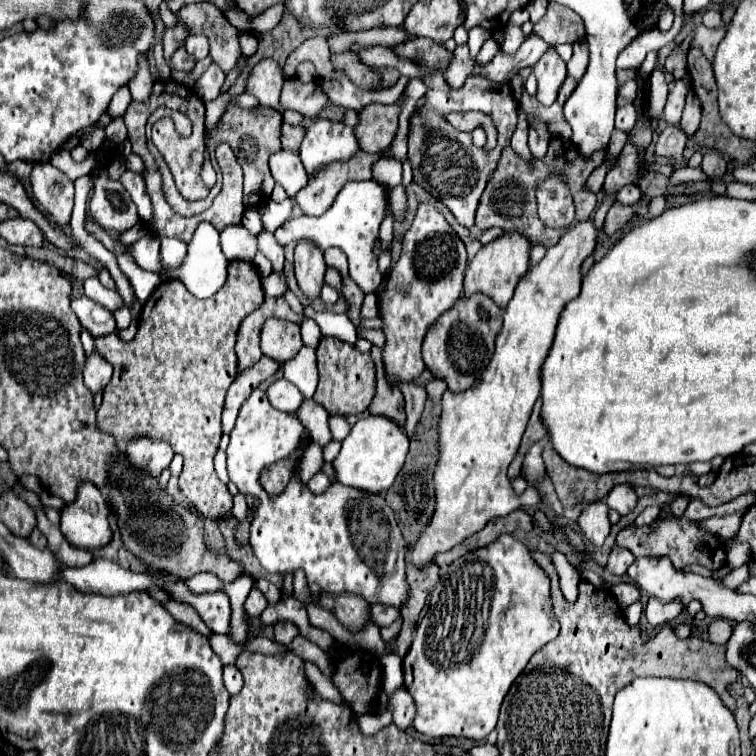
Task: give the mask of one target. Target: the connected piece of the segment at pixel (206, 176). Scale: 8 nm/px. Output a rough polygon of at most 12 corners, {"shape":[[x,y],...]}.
{"shape":[[205,150],[205,162],[201,168],[203,182],[211,188],[215,184],[215,170]]}

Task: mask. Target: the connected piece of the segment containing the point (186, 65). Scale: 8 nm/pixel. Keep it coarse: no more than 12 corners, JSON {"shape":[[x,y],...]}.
{"shape":[[177,48],[171,56],[171,64],[177,70],[189,72],[193,58],[185,48]]}

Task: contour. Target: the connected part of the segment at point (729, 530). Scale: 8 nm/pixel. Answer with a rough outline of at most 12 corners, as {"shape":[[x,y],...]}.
{"shape":[[743,514],[707,518],[697,524],[721,540],[731,540]]}

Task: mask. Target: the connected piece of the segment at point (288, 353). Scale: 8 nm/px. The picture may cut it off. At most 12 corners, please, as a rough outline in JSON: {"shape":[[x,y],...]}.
{"shape":[[269,318],[261,350],[279,364],[303,346],[299,326]]}

